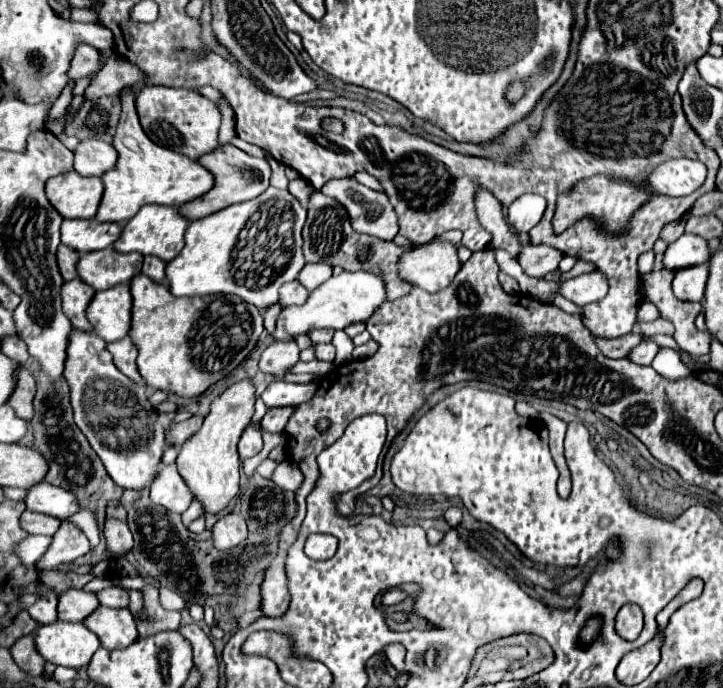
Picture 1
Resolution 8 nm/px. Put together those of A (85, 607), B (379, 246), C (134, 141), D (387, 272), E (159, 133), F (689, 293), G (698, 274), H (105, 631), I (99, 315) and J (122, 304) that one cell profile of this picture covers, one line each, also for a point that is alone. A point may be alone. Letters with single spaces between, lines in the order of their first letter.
A
B D
C
E
F G
H
I J

